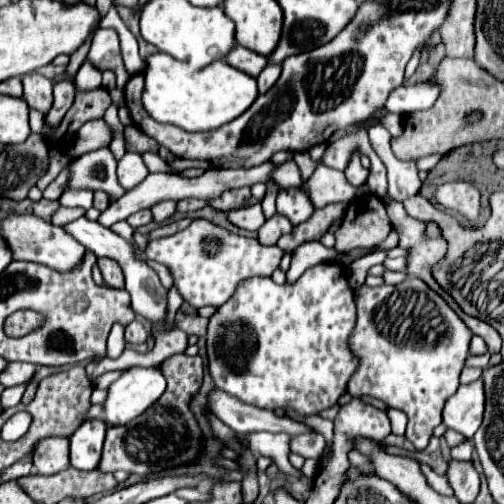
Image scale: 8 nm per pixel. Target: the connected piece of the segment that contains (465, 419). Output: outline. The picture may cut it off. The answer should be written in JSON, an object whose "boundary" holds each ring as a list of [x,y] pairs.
{"boundary":[[[482,380],[460,386],[458,392],[446,400],[446,406],[442,412],[444,424],[448,428],[464,434],[468,440],[480,428],[482,416],[484,416],[484,384],[482,384]]]}

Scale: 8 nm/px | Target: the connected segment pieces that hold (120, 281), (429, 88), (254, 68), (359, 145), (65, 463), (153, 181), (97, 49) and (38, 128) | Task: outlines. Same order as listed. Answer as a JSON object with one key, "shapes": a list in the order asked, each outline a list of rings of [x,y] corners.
{"shapes":[[[[98,258],[98,266],[104,278],[104,286],[108,288],[124,288],[124,276],[122,270],[118,266],[118,262],[110,260],[110,258]]],[[[418,82],[412,86],[398,86],[396,90],[392,90],[388,100],[384,102],[384,108],[396,114],[428,110],[428,106],[436,102],[438,92],[440,88],[436,84],[424,84],[424,82]]],[[[236,46],[236,50],[232,50],[232,54],[228,54],[228,58],[224,58],[224,62],[228,62],[232,68],[238,68],[254,78],[268,66],[268,58],[248,50],[244,46]]],[[[358,130],[352,136],[344,136],[344,138],[336,140],[334,144],[328,144],[328,148],[322,154],[322,164],[336,168],[336,170],[344,170],[354,150],[360,150],[360,154],[366,154],[370,160],[376,158],[376,154],[368,142],[366,130]]],[[[52,436],[38,442],[34,452],[34,468],[38,474],[58,474],[66,468],[70,468],[68,458],[68,438]]],[[[264,162],[260,166],[254,166],[252,170],[238,170],[238,168],[226,168],[226,170],[208,170],[204,172],[202,176],[198,178],[184,178],[184,176],[178,176],[178,174],[148,174],[136,188],[128,190],[122,198],[118,198],[116,202],[112,202],[98,218],[98,222],[104,226],[104,228],[110,228],[114,222],[120,222],[120,220],[126,220],[130,214],[138,212],[138,210],[144,210],[144,208],[150,208],[154,206],[156,202],[162,202],[162,200],[182,200],[182,198],[202,198],[202,200],[210,200],[210,198],[216,198],[220,196],[226,188],[240,188],[240,186],[252,186],[256,182],[264,182],[268,186],[268,192],[266,192],[266,198],[262,202],[262,208],[264,212],[268,214],[268,218],[272,218],[276,214],[276,194],[278,194],[278,186],[274,186],[270,182],[270,172],[274,170],[274,166],[270,162]]],[[[114,28],[96,30],[92,38],[92,46],[88,52],[88,60],[98,70],[111,70],[116,75],[116,87],[123,89],[130,78],[124,68],[122,56],[120,56],[120,42]]],[[[30,108],[29,110],[29,124],[31,131],[36,134],[42,134],[44,125],[44,116],[39,111]]]]}

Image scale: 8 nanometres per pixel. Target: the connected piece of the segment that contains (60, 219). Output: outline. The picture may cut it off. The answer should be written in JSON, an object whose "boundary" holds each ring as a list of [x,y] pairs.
{"boundary":[[[58,208],[54,214],[52,214],[52,224],[56,224],[56,226],[64,226],[64,224],[68,224],[68,222],[74,222],[76,218],[80,218],[80,216],[84,216],[84,210],[82,208]]]}

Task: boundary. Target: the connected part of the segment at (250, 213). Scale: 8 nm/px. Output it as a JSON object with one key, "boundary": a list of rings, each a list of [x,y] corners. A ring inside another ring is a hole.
{"boundary":[[[254,204],[250,208],[238,208],[238,210],[230,210],[226,214],[226,218],[242,228],[242,230],[248,230],[248,232],[258,232],[258,228],[264,224],[264,216],[262,216],[262,208],[260,204]]]}

